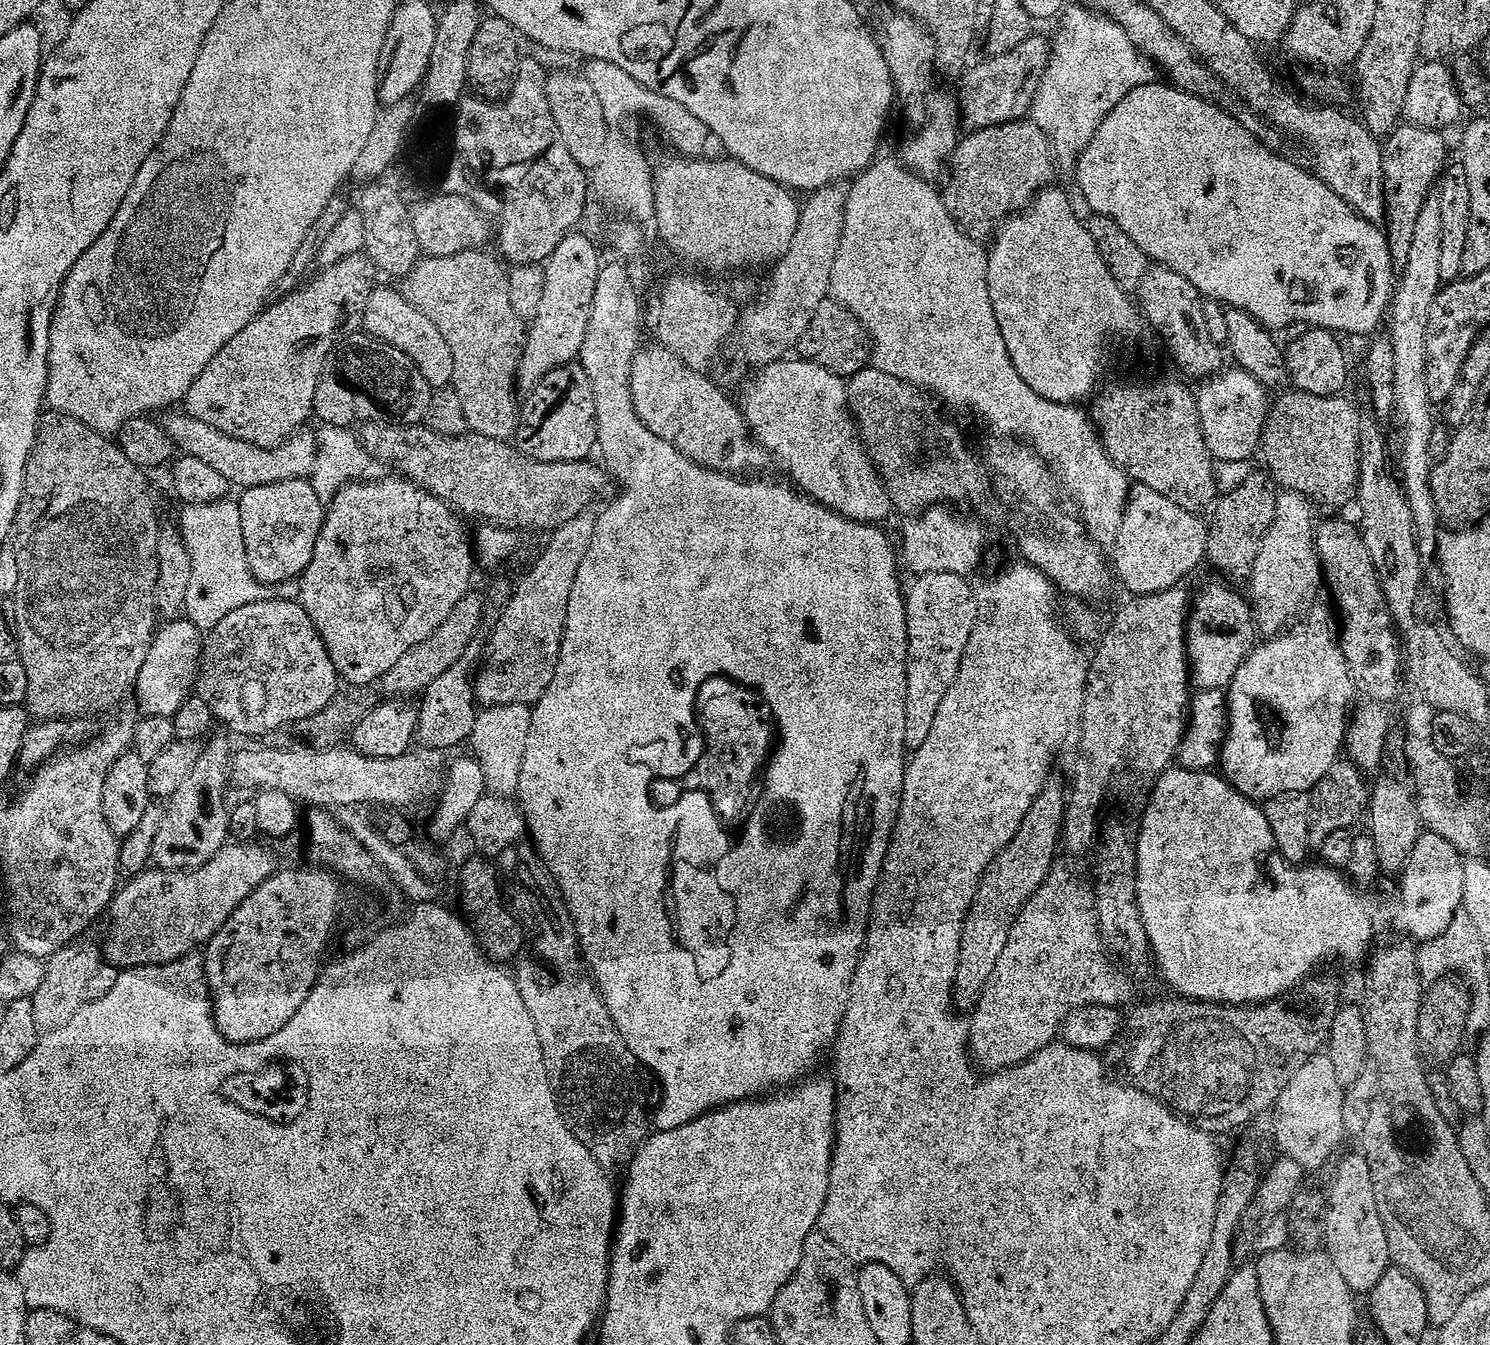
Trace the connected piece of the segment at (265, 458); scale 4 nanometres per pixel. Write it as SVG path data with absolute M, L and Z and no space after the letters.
M180 410L169 411L165 415L169 416L163 417L162 423L166 434L170 434L170 438L183 455L207 462L214 470L218 470L218 474L222 474L228 480L233 489L257 488L290 480L308 480L311 477L318 458L315 431L301 430L285 444L280 444L276 448L263 448L234 438L210 426L210 422L202 422L183 411L180 411L181 413L176 411Z

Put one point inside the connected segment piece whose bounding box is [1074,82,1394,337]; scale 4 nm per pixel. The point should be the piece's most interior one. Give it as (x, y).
(1200, 194)

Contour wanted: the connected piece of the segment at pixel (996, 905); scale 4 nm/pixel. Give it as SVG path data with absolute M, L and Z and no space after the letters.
M1055 782L1045 784L1044 789L1034 798L1034 806L1026 810L1018 834L992 859L992 865L984 871L976 891L974 902L964 920L964 929L960 935L960 953L956 966L954 985L955 1007L971 1009L984 993L994 966L998 966L998 957L1006 947L1006 938L1014 922L1022 914L1026 902L1034 898L1037 890L1046 882L1056 860L1056 851L1061 851L1064 835L1065 789L1060 789Z

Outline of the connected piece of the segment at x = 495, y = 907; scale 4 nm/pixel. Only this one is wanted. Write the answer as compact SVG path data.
M472 854L461 866L460 900L464 903L463 915L470 921L470 928L478 941L480 951L489 961L508 966L512 959L511 964L521 955L519 952L524 948L524 928L516 921L515 914L504 905L500 880L496 877L496 868L492 864L495 863L485 855Z

